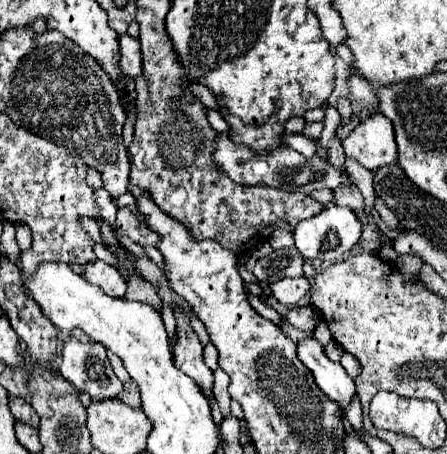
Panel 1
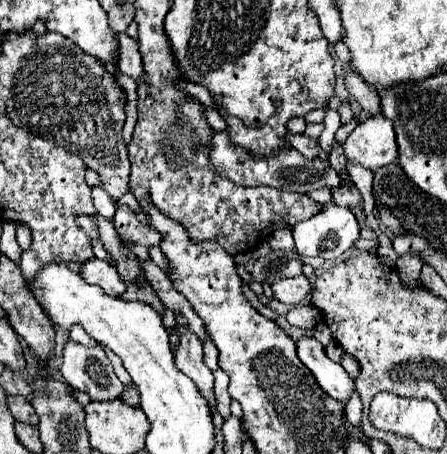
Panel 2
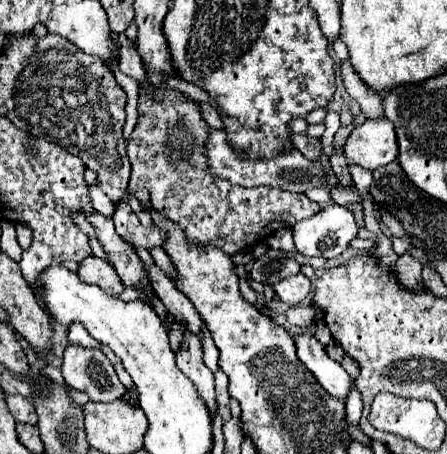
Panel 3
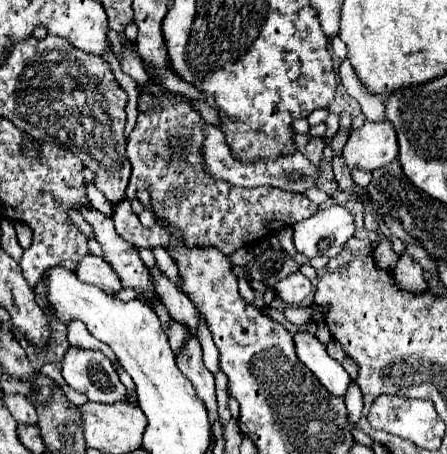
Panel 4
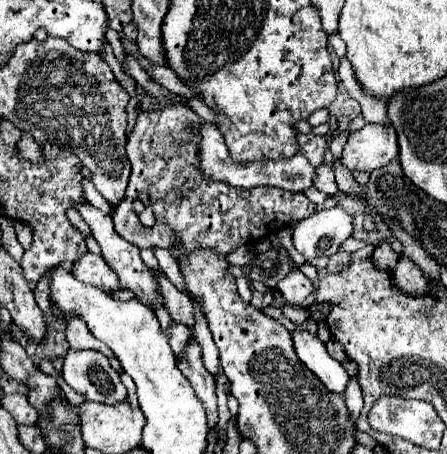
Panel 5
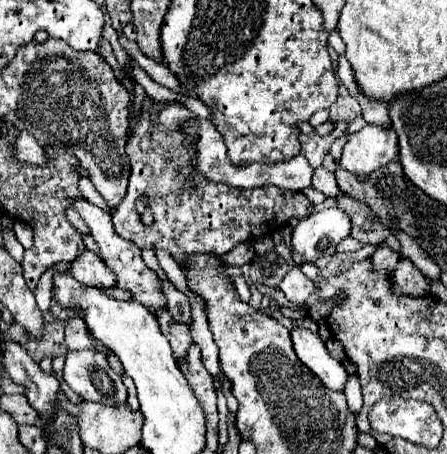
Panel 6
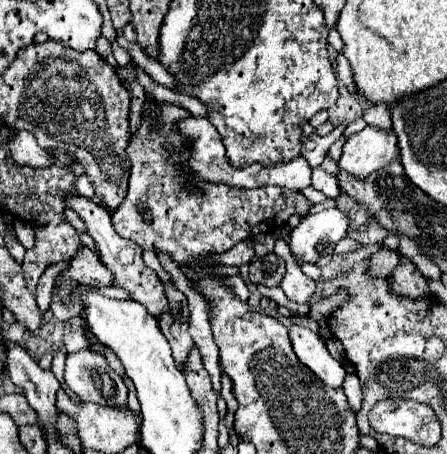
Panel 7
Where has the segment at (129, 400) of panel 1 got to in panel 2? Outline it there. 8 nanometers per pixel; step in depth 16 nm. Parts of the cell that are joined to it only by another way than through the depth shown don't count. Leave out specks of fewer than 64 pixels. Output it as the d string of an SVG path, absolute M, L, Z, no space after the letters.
M126 384L120 400L124 400L128 406L140 406L140 394L136 392L136 384Z

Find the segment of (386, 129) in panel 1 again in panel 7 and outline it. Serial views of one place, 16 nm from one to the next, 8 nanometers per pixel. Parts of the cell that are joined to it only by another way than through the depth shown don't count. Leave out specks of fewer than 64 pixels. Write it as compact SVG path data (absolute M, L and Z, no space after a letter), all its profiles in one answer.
M366 126L348 138L338 166L356 178L366 178L374 170L390 164L394 156L398 156L398 140L394 130L384 132L376 126Z

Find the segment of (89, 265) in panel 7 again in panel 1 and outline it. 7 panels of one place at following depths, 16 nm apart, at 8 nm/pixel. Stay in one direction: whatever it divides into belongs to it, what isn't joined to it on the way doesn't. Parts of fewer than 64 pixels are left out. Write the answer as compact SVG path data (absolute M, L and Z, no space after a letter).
M96 260L94 264L84 266L84 272L86 272L86 280L90 284L100 286L108 296L124 298L124 294L126 294L126 280L122 280L122 276L120 276L120 272L116 268Z

